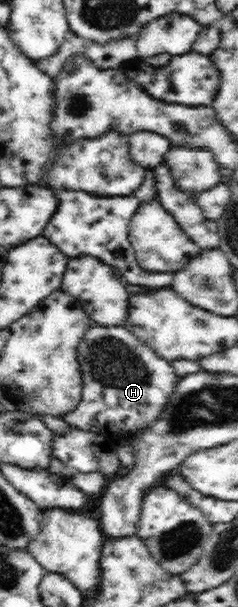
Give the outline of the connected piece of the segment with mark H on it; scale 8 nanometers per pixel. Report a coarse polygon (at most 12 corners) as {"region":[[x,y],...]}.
{"region":[[124,325],[78,345],[81,403],[99,436],[150,429],[180,379]]}

